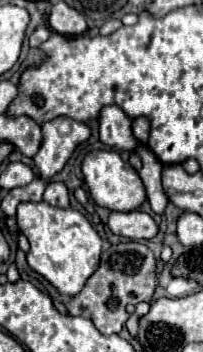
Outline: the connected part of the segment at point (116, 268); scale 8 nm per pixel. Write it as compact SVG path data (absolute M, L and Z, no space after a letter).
M119 242L119 244L111 244L103 250L101 254L101 264L97 268L97 272L87 280L85 288L75 294L71 298L71 302L67 304L67 310L71 316L83 316L83 318L89 318L95 328L103 334L117 334L121 332L121 328L125 326L129 314L127 314L127 306L129 304L139 304L139 302L149 302L151 296L153 296L153 290L157 286L157 280L155 280L155 256L153 252L145 246L145 244L139 244L139 242Z

